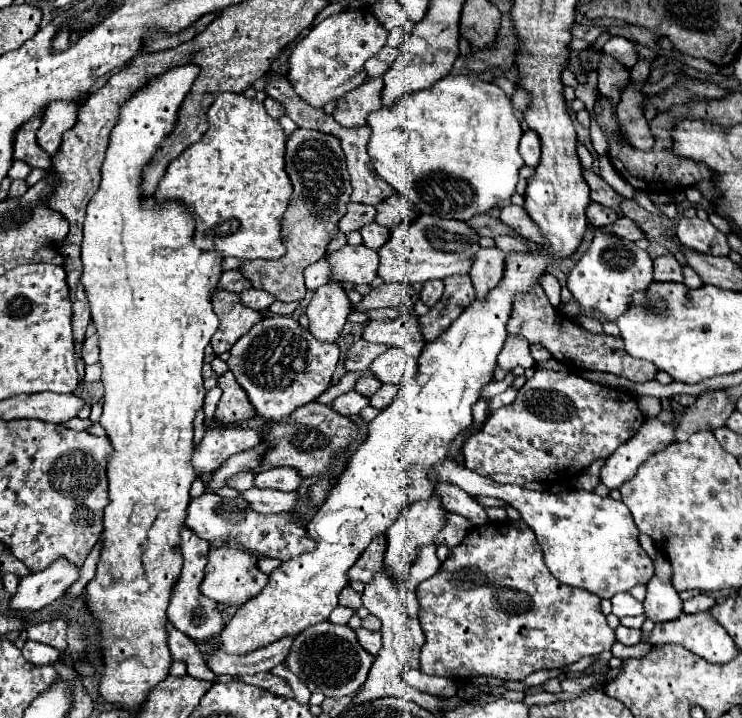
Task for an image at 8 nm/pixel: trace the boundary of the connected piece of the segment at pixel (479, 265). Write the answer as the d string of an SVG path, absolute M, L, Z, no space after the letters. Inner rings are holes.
M497 247L481 249L471 267L471 281L475 287L475 297L485 299L491 289L499 285L505 271L505 253Z

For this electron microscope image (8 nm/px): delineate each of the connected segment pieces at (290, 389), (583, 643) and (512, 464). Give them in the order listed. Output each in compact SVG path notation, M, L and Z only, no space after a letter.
M273 315L261 319L233 347L227 361L237 383L247 391L257 415L281 421L297 407L315 401L331 383L339 361L339 345L317 341L309 329L303 329L293 317Z
M521 519L507 521L507 523L489 521L487 525L473 527L471 533L461 541L461 545L457 545L449 551L449 557L445 559L441 569L433 577L429 577L417 585L417 601L419 601L419 623L421 623L421 629L425 633L425 643L423 643L421 655L419 655L419 671L425 675L447 677L453 681L455 679L471 679L471 677L495 677L495 679L503 679L503 681L523 681L529 673L535 673L539 669L565 667L565 665L571 665L583 657L609 651L613 641L615 641L615 631L607 625L605 615L601 613L601 607L599 607L601 599L595 597L595 593L587 593L585 589L575 589L575 587L561 585L559 581L555 581L555 577L551 577L551 573L545 567L543 551L539 549L535 533Z
M537 369L535 375L527 379L527 383L517 391L517 399L511 405L497 409L485 421L485 425L465 441L465 467L483 477L491 477L497 483L513 485L525 485L529 481L545 483L557 475L575 477L593 461L607 459L619 445L627 443L643 423L645 417L639 411L633 395L599 383L591 383L575 373Z

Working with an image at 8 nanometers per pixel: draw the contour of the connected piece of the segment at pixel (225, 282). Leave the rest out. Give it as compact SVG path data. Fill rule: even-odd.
M223 271L223 277L219 279L219 287L217 287L217 291L219 289L227 289L227 291L231 291L231 293L241 293L243 289L249 289L251 287L251 283L241 275L241 271Z

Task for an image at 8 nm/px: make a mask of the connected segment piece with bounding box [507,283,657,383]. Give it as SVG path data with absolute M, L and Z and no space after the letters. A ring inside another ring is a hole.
M533 285L531 291L515 295L511 317L507 321L507 331L511 335L523 335L529 343L541 343L551 351L551 355L565 363L573 365L579 369L591 369L591 371L605 371L605 373L615 373L625 379L643 383L643 381L653 381L657 367L645 359L635 359L625 351L625 345L621 339L611 337L611 335L593 335L579 327L575 321L569 321L567 317L555 313L555 307L547 301L541 285Z

